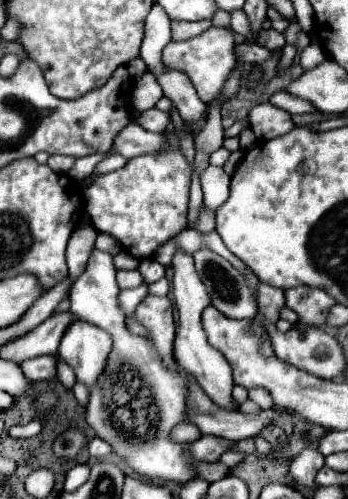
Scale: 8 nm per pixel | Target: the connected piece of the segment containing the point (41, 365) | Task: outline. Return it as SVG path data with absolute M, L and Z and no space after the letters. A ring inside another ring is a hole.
M37 356L37 358L29 358L23 364L23 370L27 374L27 378L31 380L55 380L57 378L57 358L55 356Z

